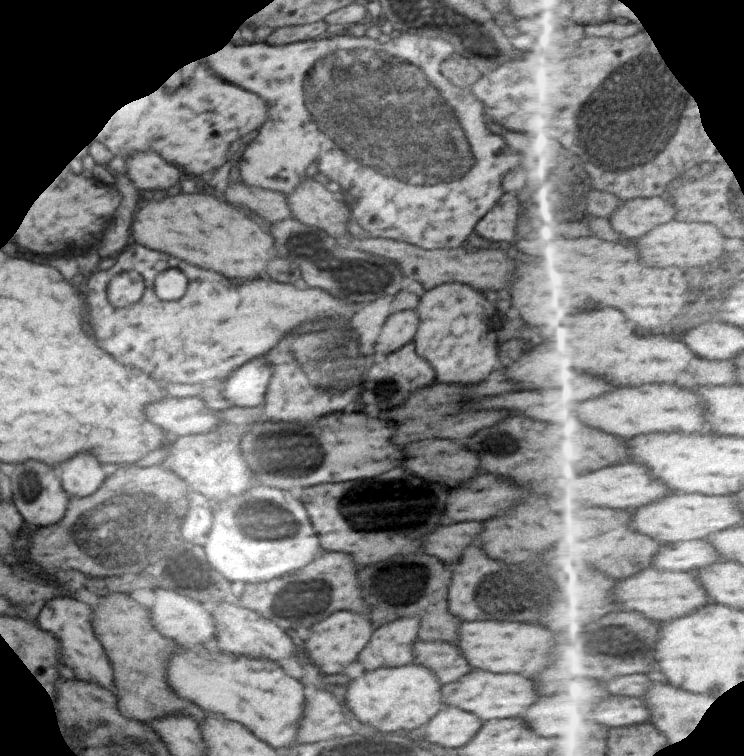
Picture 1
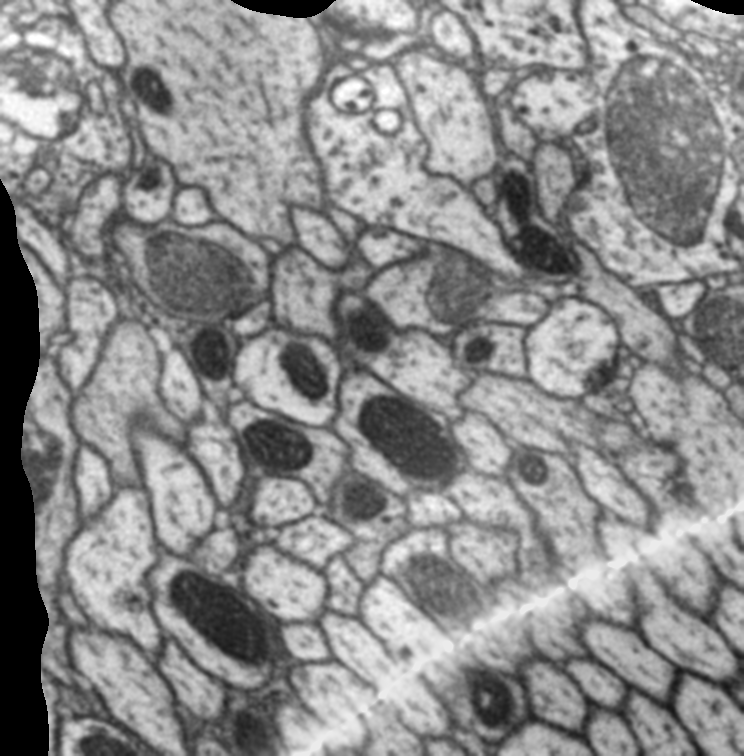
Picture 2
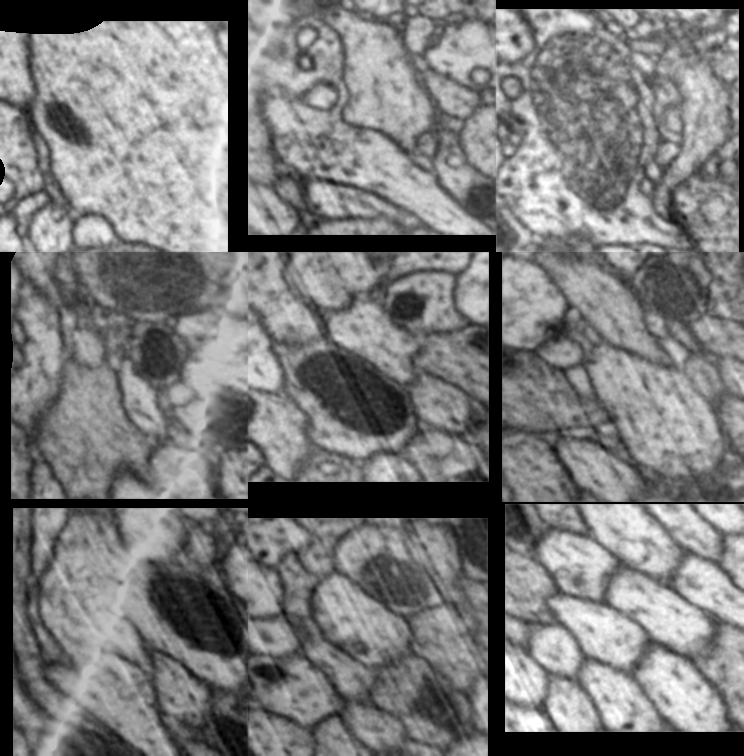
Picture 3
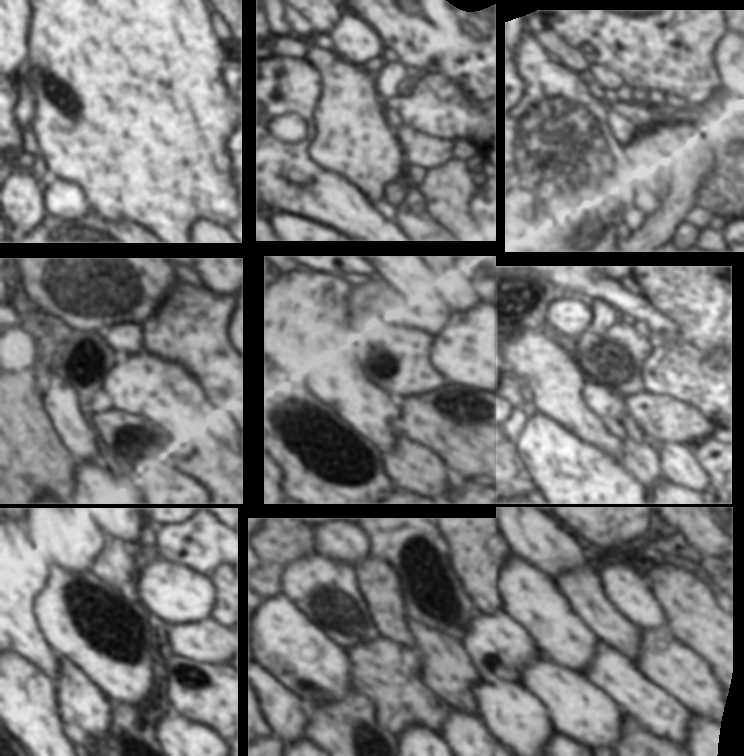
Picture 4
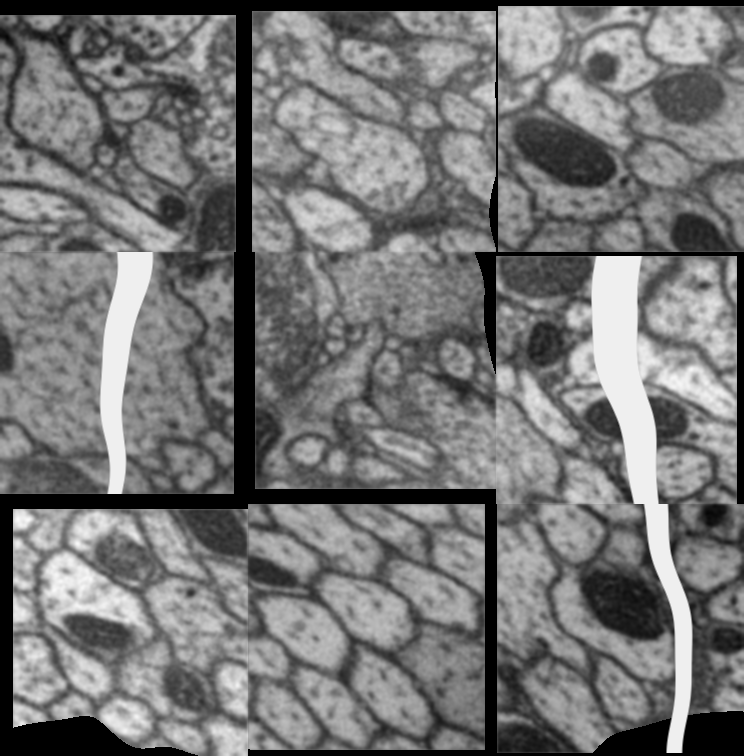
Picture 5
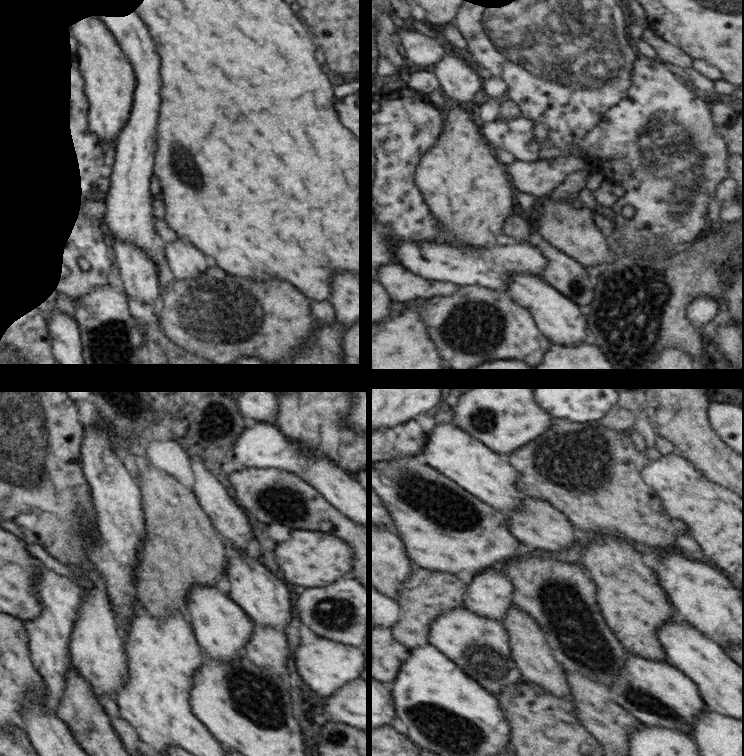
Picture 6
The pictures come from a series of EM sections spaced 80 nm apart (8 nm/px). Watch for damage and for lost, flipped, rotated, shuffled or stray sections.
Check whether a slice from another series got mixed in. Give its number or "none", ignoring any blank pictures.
none

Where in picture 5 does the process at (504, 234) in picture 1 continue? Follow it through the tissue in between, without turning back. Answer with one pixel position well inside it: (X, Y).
(308, 451)

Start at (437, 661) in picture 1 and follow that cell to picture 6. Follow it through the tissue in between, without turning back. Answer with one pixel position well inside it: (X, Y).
(386, 656)

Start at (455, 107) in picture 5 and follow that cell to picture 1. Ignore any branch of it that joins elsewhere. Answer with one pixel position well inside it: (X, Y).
(634, 218)

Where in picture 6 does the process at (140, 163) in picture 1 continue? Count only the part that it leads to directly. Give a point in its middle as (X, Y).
(458, 81)

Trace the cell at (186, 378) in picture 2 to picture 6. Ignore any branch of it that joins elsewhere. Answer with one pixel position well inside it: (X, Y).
(231, 520)

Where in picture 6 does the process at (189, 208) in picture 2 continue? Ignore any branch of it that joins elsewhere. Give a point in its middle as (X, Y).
(186, 261)

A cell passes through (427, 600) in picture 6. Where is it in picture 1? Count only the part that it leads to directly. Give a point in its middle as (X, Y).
(414, 584)

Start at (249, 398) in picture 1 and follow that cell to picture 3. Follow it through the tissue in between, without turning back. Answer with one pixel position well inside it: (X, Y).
(335, 202)

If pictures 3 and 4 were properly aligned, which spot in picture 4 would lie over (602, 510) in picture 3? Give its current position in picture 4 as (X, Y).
(512, 580)

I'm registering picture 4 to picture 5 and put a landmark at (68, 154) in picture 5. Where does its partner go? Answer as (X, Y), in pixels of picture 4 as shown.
(363, 190)

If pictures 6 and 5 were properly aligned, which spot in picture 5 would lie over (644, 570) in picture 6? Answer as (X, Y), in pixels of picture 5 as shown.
(284, 211)

